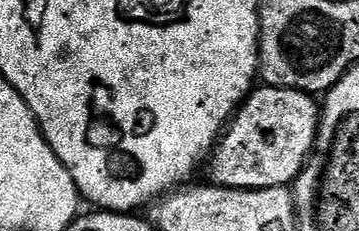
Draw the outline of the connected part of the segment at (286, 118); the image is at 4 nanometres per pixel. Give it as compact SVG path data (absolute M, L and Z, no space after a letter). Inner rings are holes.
M256 86L219 136L205 167L205 172L211 178L208 180L216 187L250 191L294 184L295 178L316 150L315 139L320 138L321 107L315 102L305 91Z

